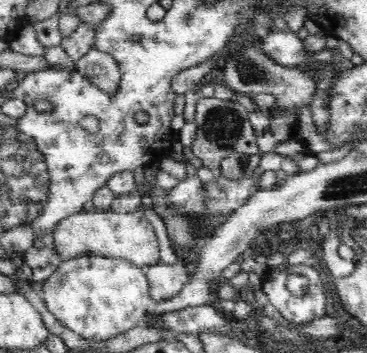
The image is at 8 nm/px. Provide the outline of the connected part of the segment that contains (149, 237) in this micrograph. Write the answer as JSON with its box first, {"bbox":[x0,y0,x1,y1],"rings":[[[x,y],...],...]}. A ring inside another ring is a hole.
{"bbox":[49,210,161,268],"rings":[[[110,210],[75,213],[60,221],[49,239],[56,244],[56,248],[58,248],[56,252],[60,252],[62,261],[82,256],[99,255],[122,258],[139,268],[161,262],[158,238],[156,238],[154,228],[142,215],[141,210],[126,213],[114,213]]]}

